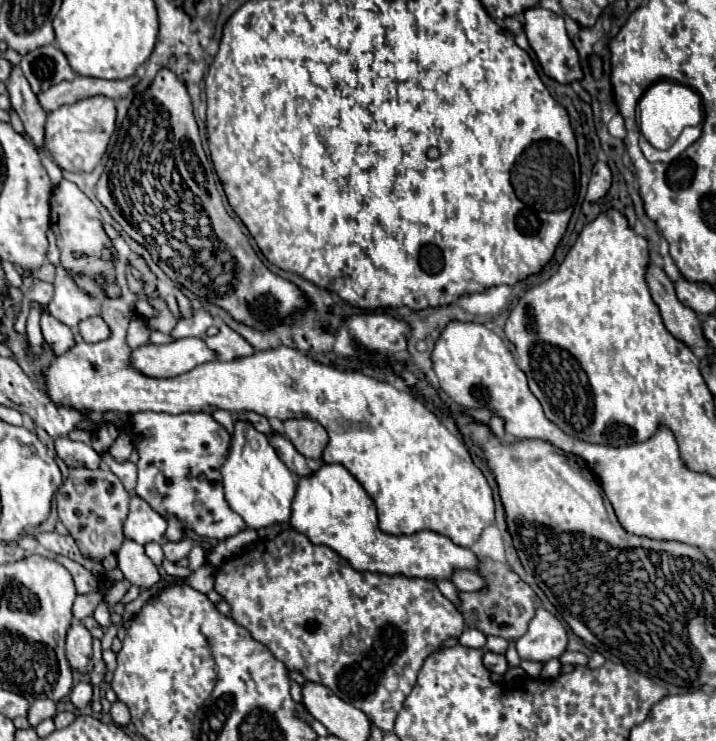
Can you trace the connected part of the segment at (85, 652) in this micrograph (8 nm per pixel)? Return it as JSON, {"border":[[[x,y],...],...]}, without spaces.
{"border":[[[74,621],[66,639],[66,657],[70,667],[80,673],[92,671],[90,653],[92,653],[92,635],[80,621]]]}

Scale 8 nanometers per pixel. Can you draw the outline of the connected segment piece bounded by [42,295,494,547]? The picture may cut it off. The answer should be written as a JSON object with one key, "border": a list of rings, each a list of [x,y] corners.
{"border":[[[130,297],[104,299],[102,319],[110,327],[110,339],[88,345],[78,343],[42,369],[44,391],[52,403],[62,407],[72,407],[78,411],[96,413],[140,413],[140,411],[164,411],[164,413],[186,413],[202,411],[212,413],[216,409],[226,409],[232,413],[254,411],[268,419],[292,419],[310,417],[324,425],[330,435],[322,459],[332,459],[346,467],[358,483],[366,489],[378,509],[378,525],[390,535],[410,535],[422,529],[432,529],[450,537],[456,545],[472,547],[484,527],[494,523],[494,501],[492,491],[486,483],[482,471],[472,463],[472,457],[458,435],[454,435],[422,401],[418,401],[410,391],[398,391],[384,381],[376,381],[362,373],[346,373],[334,367],[322,365],[292,347],[276,347],[268,351],[256,351],[250,357],[234,361],[210,361],[198,365],[196,369],[170,377],[156,379],[142,375],[132,367],[132,349],[126,343],[126,329],[130,323]]]}

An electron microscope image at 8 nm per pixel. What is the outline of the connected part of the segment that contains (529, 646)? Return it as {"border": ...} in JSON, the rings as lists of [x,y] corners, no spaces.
{"border":[[[538,607],[526,635],[516,639],[516,649],[520,659],[546,663],[552,657],[560,657],[566,651],[566,643],[564,625],[544,607]]]}

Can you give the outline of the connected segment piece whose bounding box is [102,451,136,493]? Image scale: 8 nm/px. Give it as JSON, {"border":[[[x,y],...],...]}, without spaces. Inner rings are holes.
{"border":[[[108,451],[102,453],[102,461],[110,467],[110,471],[112,471],[114,475],[120,477],[120,481],[122,481],[124,487],[126,487],[126,491],[128,491],[128,493],[134,493],[134,485],[136,485],[136,465],[134,465],[132,461],[120,463],[120,461],[116,461]]]}

